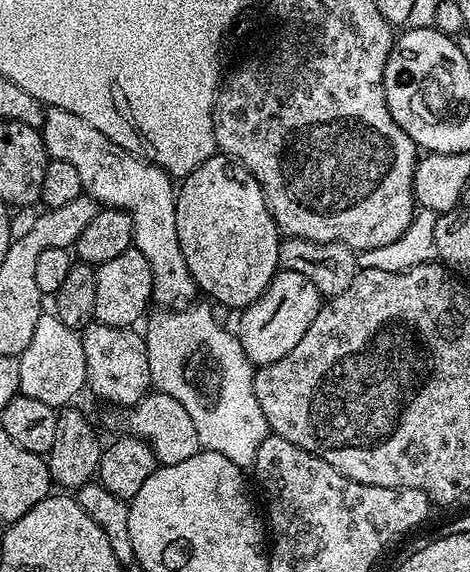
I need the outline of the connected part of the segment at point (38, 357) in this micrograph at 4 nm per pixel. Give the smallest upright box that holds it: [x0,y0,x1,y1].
[18,313,88,408]

